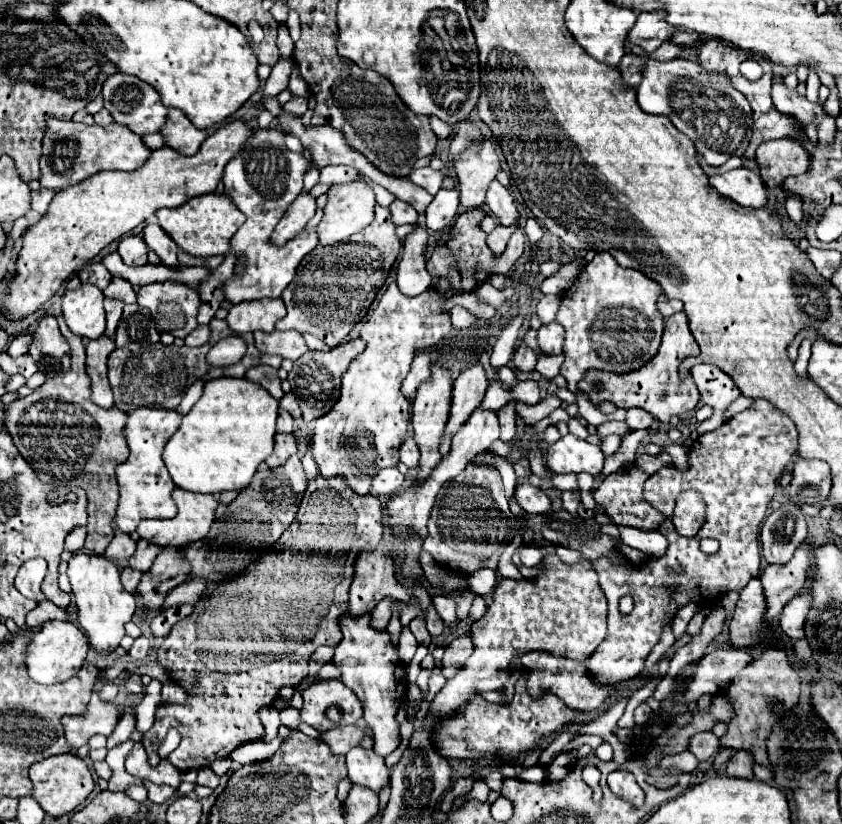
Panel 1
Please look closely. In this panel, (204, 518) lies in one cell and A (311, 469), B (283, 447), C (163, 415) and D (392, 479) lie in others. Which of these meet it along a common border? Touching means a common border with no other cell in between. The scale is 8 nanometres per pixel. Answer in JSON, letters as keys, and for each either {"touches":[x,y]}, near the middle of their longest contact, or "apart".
{"A":"apart","B":"apart","C":{"touches":[162,518]},"D":"apart"}

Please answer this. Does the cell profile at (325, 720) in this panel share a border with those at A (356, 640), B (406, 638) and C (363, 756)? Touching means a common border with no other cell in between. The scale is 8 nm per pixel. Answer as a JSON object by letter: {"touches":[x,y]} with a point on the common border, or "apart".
{"A":{"touches":[356,696]},"B":"apart","C":"apart"}

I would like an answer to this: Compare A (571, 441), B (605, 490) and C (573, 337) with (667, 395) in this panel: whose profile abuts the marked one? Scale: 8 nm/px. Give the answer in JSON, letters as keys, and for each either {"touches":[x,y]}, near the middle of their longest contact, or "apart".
{"A":"apart","B":"apart","C":{"touches":[627,372]}}

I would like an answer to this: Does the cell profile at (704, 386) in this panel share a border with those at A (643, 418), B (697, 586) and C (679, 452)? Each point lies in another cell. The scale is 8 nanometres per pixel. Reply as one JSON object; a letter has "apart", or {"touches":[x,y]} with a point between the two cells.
{"A":"apart","B":{"touches":[711,430]},"C":"apart"}

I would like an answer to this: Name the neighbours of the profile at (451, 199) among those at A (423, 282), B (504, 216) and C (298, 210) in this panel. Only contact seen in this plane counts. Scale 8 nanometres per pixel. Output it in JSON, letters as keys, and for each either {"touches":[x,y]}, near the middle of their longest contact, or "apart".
{"A":{"touches":[425,226]},"B":"apart","C":"apart"}

